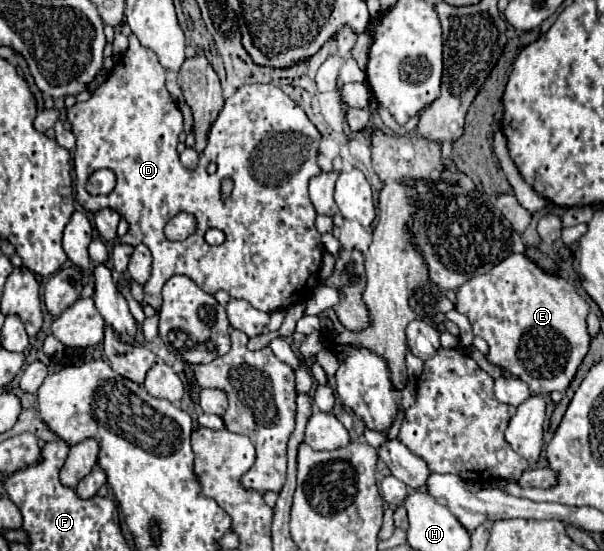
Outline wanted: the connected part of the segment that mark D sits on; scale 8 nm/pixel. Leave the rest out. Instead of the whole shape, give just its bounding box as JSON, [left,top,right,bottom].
[68,34,322,312]

